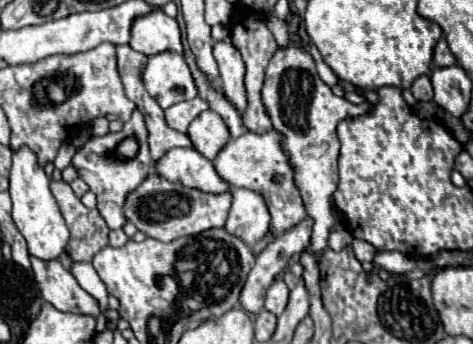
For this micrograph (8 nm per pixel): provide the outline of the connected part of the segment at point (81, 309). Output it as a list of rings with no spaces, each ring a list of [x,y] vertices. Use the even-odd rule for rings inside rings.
[[[40,259],[30,261],[44,301],[54,305],[58,311],[90,317],[100,315],[98,301],[78,285],[74,275],[60,261],[54,263],[42,263]]]

